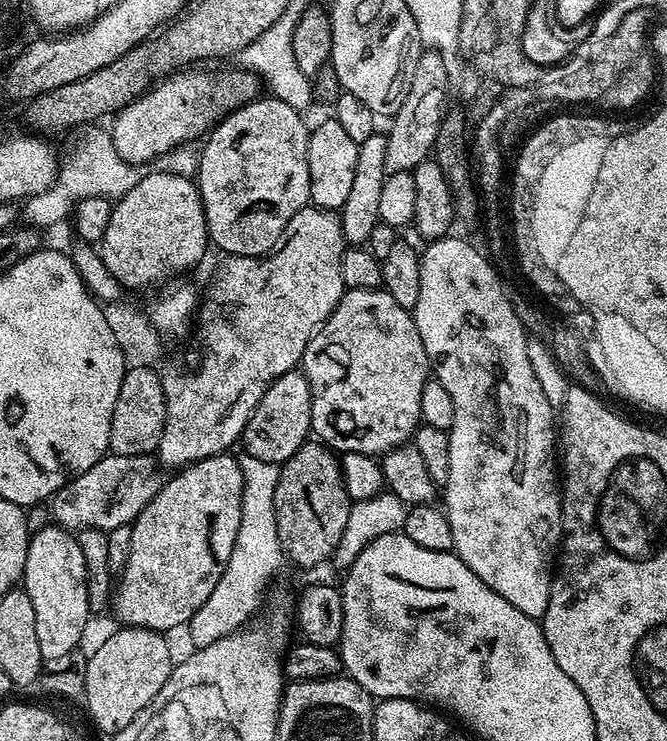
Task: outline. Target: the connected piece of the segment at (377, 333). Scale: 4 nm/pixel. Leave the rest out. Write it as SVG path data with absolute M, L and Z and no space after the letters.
M383 287L371 288L370 290L358 290L357 288L347 289L344 297L338 302L338 306L330 314L330 318L314 334L314 338L306 346L304 359L302 361L302 371L310 382L312 391L312 432L315 439L321 444L328 445L337 453L361 452L367 456L379 457L392 448L397 448L399 444L407 444L415 437L417 428L422 421L420 411L422 410L422 390L430 378L430 365L428 355L422 346L422 338L418 334L415 315L409 309L398 306L394 298L384 291Z

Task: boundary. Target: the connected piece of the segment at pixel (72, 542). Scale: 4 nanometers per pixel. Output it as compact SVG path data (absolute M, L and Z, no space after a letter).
M51 527L40 528L37 532L35 529L31 533L22 577L22 589L30 596L31 605L34 606L35 633L38 636L38 645L44 662L51 662L77 651L81 647L80 639L83 638L90 619L86 598L86 561L82 558L82 546L78 546L75 535L69 529Z

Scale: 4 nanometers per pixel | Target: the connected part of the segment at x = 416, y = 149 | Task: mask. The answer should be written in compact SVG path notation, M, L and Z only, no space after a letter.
M431 50L421 51L418 66L414 70L414 79L410 82L410 90L397 110L391 117L392 124L386 129L386 170L393 172L411 172L423 160L433 155L436 147L436 135L440 123L446 115L444 103L448 100L448 72L443 56Z

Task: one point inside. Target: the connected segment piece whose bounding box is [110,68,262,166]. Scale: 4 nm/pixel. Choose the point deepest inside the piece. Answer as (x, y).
(177, 109)

